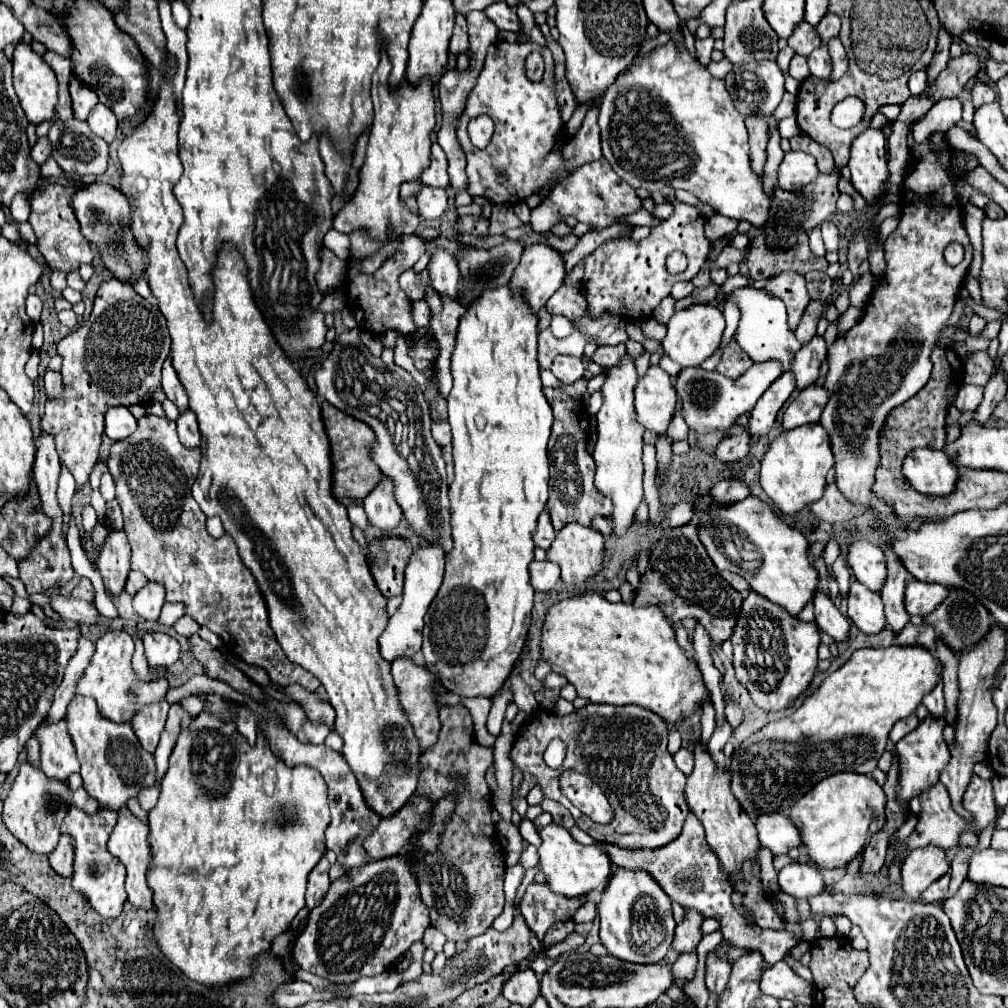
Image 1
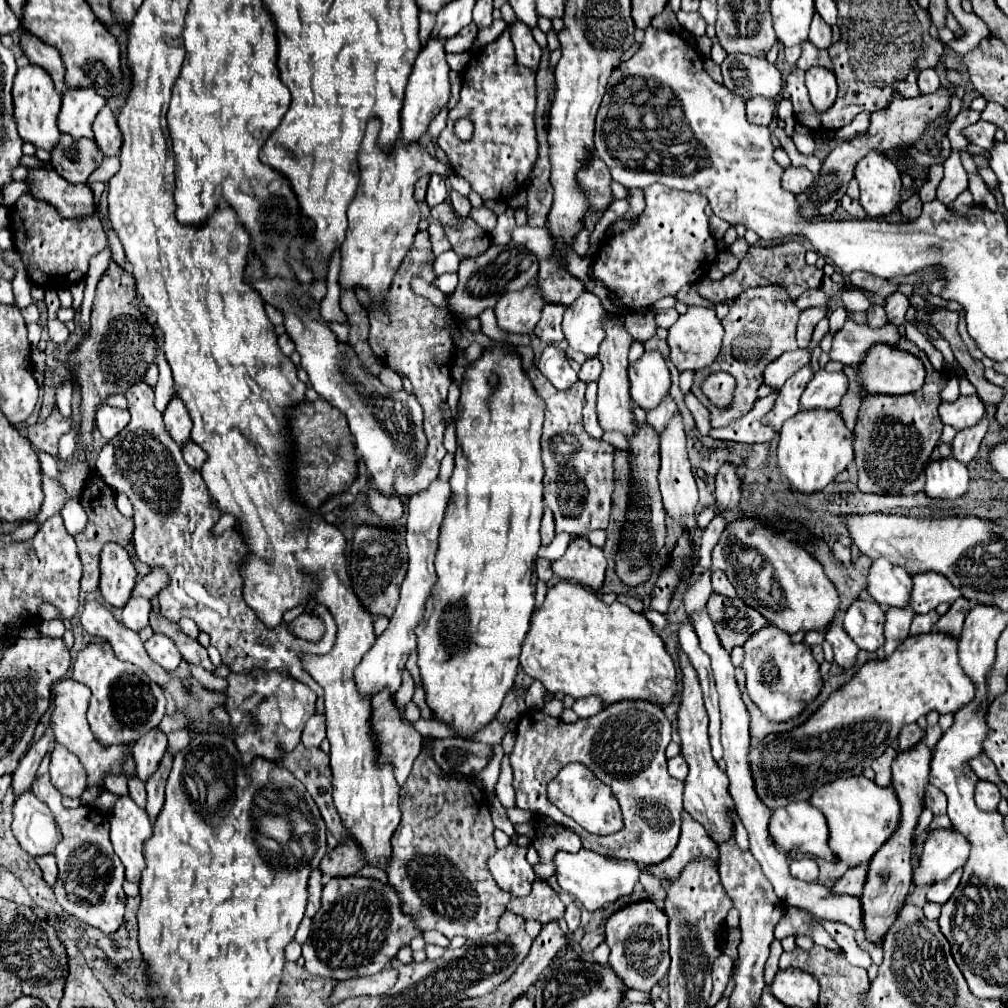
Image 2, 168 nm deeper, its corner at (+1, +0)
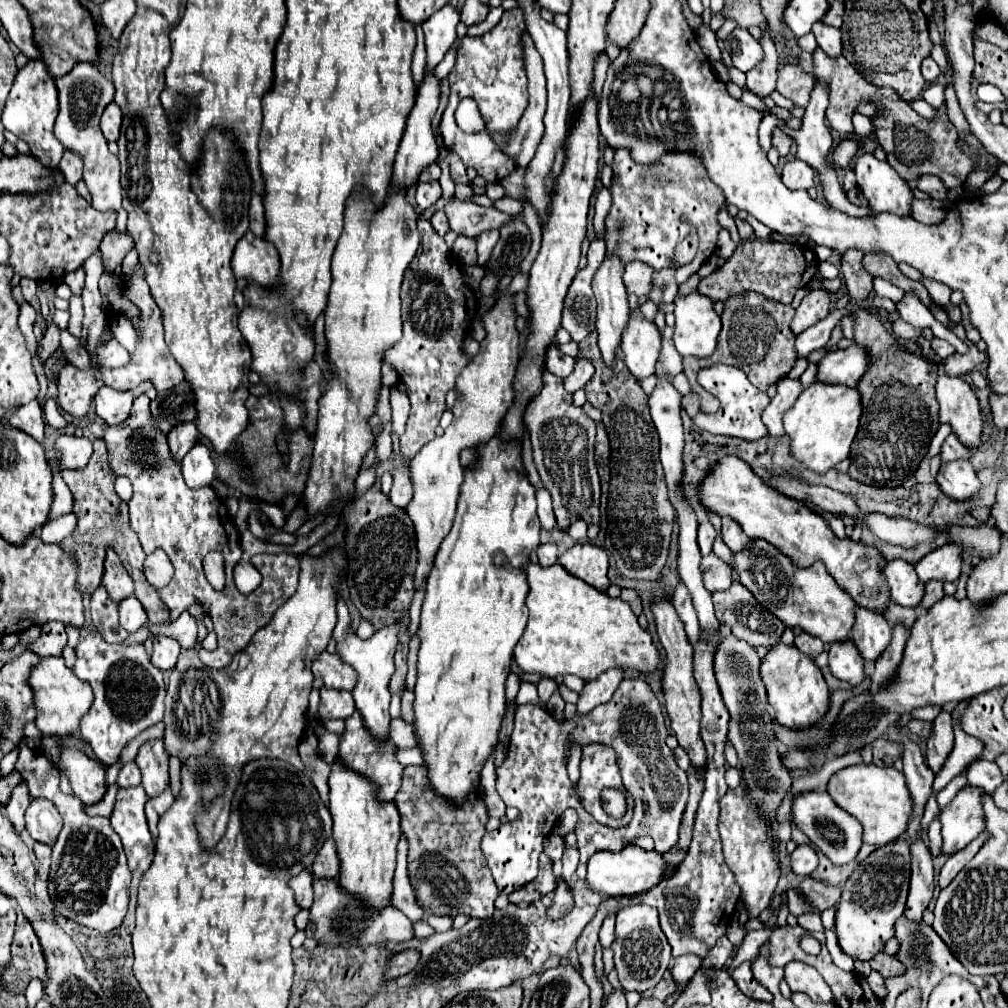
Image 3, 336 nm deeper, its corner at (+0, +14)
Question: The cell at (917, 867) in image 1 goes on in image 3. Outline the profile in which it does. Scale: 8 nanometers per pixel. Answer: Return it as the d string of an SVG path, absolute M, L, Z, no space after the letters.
M966 785L956 793L956 797L944 807L942 821L942 855L952 855L964 849L974 837L982 833L984 817L982 817L982 795L984 789L976 789Z

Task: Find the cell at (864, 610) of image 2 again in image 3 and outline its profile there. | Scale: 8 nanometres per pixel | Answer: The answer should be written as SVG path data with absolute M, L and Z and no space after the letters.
M856 607L856 623L852 629L852 643L866 661L876 661L892 641L892 629L886 619L870 609Z

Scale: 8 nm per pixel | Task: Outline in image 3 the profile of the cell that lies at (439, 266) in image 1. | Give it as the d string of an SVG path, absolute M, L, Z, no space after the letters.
M440 209L440 211L434 211L432 213L432 217L430 217L430 221L432 221L432 227L438 231L438 235L440 237L444 237L446 233L448 233L448 221L446 221L446 213Z

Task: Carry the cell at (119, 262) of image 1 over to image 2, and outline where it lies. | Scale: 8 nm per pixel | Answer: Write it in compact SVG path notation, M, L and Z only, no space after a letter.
M33 169L27 177L27 181L31 183L31 191L33 195L37 195L37 199L43 199L47 203L53 203L53 207L59 211L61 217L85 217L85 215L93 215L95 213L95 199L93 199L93 191L89 189L89 185L69 185L61 175L57 175L55 169Z

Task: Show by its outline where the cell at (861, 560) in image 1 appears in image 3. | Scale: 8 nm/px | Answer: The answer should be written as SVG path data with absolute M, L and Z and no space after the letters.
M904 559L888 561L884 567L884 575L892 593L892 601L902 607L916 609L924 597L924 583L918 579L914 565Z

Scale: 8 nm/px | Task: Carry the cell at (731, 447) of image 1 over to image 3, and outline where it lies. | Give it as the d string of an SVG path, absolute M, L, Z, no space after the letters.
M726 517L722 519L722 541L728 545L728 549L732 553L740 553L750 547L750 539L740 529L740 525L732 519L726 519Z

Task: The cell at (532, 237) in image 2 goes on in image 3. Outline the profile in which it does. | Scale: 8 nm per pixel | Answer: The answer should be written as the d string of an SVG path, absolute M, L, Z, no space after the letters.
M452 201L446 207L450 229L456 235L464 237L478 237L482 231L498 229L502 223L510 221L510 215L500 213L494 207L480 207L470 201Z

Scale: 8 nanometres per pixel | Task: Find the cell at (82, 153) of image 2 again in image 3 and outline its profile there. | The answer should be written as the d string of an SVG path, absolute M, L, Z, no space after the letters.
M66 151L62 161L60 161L60 171L64 175L64 179L70 183L70 185L76 185L80 179L82 179L82 159L78 161L80 157L76 157L74 153Z

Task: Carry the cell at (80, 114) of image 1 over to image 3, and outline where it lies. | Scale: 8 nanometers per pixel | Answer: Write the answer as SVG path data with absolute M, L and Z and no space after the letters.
M78 63L70 73L56 79L60 113L54 125L54 135L66 151L82 157L82 179L92 195L92 207L98 211L118 211L122 207L120 189L120 161L108 151L108 143L100 131L100 115L108 103L114 101L114 85L92 63Z

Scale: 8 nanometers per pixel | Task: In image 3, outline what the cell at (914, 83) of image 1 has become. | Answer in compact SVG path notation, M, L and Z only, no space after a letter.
M926 57L926 59L922 61L922 75L924 75L924 79L926 79L928 83L934 83L934 81L938 79L940 67L936 65L936 61L934 61L932 57Z

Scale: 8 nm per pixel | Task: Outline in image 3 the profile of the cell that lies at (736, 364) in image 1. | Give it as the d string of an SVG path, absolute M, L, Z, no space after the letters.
M744 293L740 297L730 297L724 303L724 313L722 313L722 331L718 339L718 347L712 357L708 359L696 359L696 357L684 357L684 375L690 381L692 391L700 397L700 411L702 413L716 413L718 411L718 401L704 391L696 375L700 369L706 369L708 365L716 363L726 363L742 369L750 383L756 385L758 389L766 391L770 385L778 383L782 377L790 373L794 367L798 353L794 349L794 333L790 331L790 321L794 317L794 307L792 305L782 305L778 301L770 301L762 297L760 293Z

